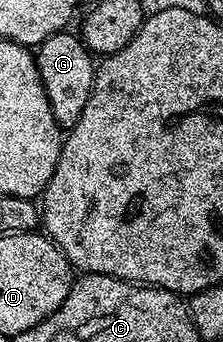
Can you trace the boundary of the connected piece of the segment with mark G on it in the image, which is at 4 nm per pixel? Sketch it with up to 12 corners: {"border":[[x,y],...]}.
{"border":[[71,30],[34,53],[60,129],[77,126],[96,61]]}

